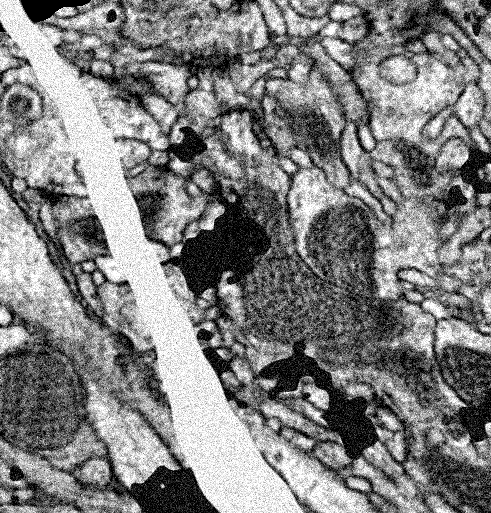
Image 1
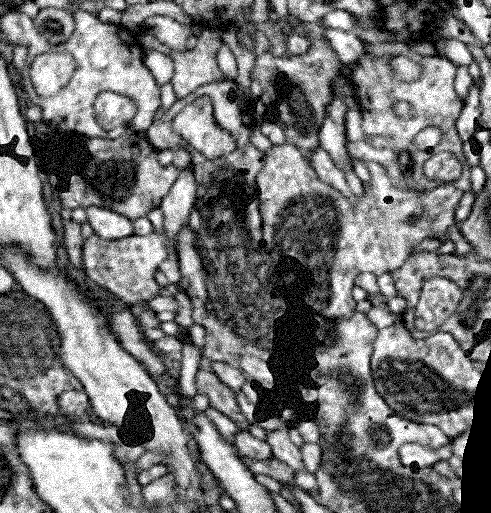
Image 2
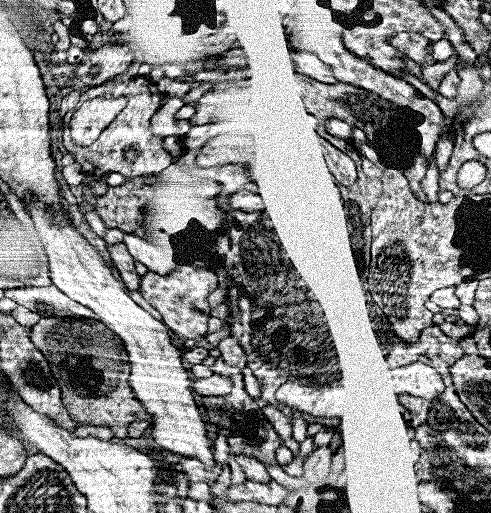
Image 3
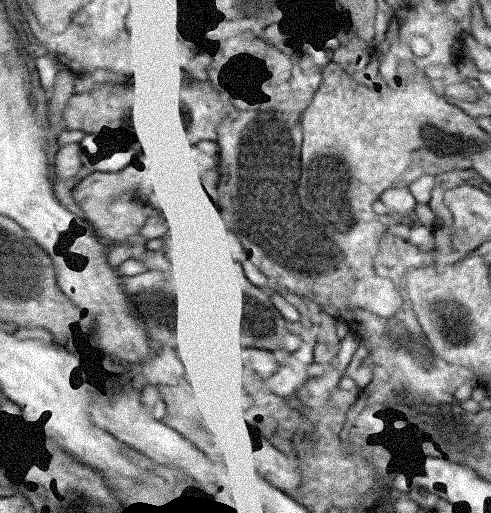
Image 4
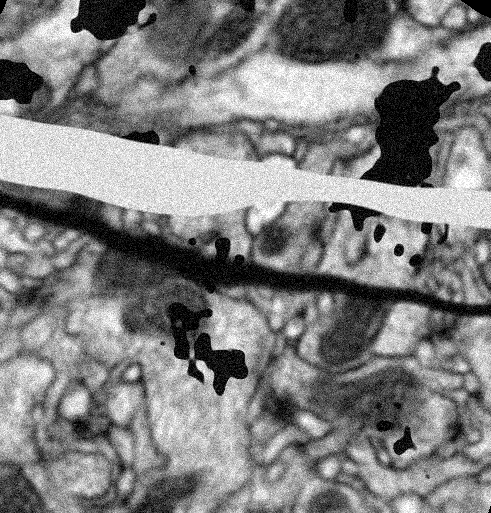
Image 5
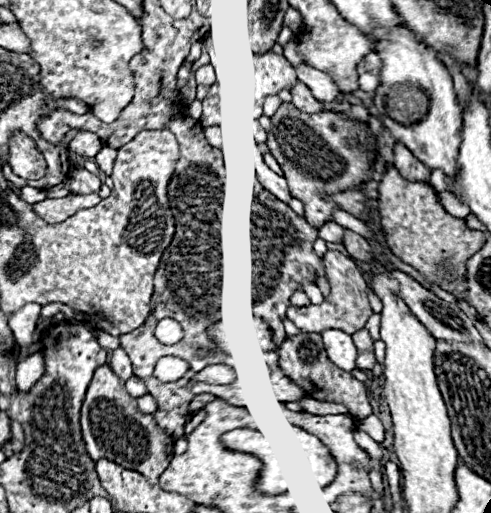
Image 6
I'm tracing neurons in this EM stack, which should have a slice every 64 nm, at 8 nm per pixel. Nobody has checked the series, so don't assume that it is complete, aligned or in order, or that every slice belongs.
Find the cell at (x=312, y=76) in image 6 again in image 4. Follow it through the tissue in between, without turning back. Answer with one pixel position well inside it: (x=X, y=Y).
(x=168, y=366)

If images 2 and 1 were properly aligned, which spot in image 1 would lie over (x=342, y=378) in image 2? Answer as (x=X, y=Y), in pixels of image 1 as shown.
(x=408, y=363)

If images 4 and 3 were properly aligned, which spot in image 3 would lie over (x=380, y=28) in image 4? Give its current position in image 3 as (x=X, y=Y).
(x=441, y=131)

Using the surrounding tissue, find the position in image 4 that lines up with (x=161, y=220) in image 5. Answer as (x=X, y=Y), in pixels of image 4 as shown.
(x=123, y=245)

